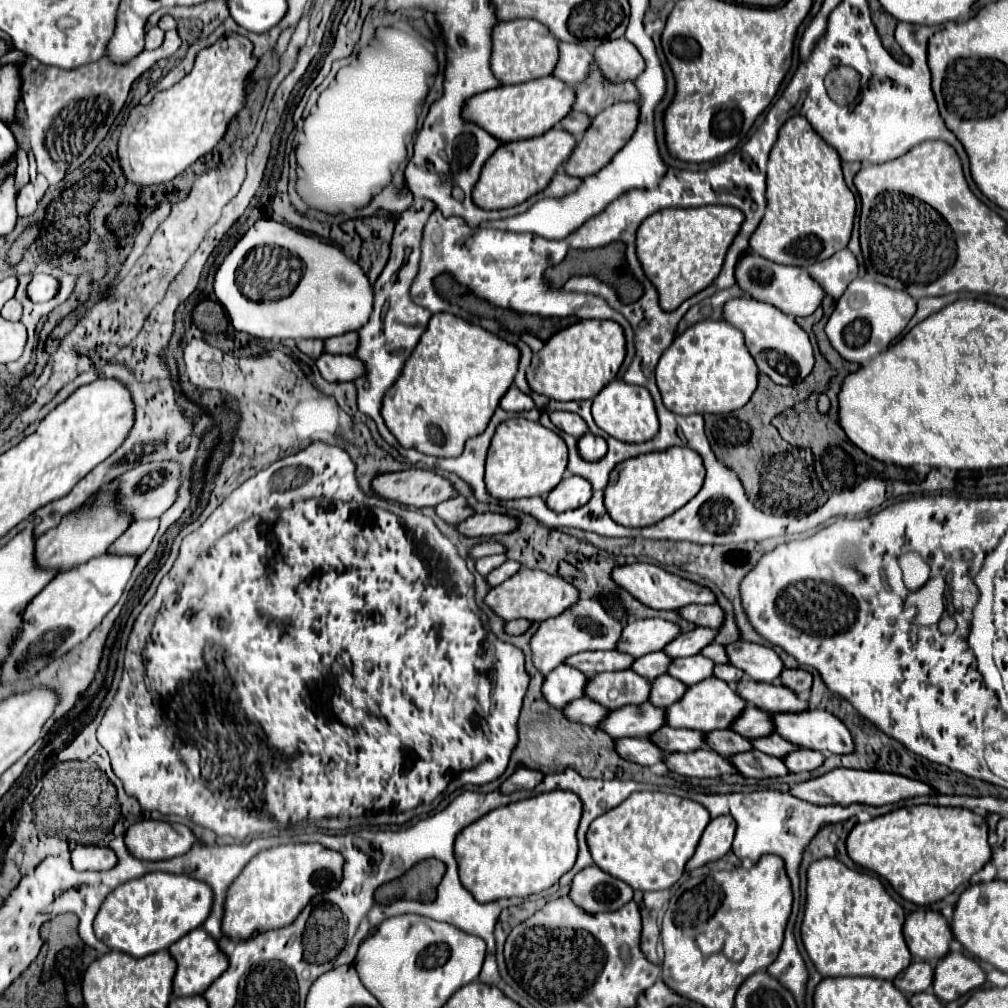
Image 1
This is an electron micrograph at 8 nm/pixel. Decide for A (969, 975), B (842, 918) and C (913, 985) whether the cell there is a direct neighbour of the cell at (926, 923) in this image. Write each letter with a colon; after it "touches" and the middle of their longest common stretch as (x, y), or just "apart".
A: touches (943, 958)
B: touches (905, 940)
C: touches (923, 960)

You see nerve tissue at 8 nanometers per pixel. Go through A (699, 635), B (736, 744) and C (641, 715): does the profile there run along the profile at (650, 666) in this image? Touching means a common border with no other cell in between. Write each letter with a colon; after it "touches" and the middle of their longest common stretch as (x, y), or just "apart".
A: touches (667, 654)
B: apart
C: apart

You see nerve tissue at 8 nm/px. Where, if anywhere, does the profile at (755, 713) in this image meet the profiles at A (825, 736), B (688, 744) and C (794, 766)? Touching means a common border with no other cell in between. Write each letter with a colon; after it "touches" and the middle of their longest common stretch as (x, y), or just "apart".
A: touches (773, 722)
B: apart
C: apart

